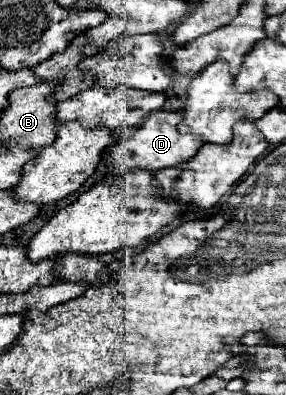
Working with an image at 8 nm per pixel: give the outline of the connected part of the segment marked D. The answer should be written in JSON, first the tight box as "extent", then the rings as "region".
{"extent":[108,110,204,174],"region":[[[158,110],[158,112],[150,114],[136,132],[132,132],[128,138],[120,140],[120,144],[116,142],[112,146],[110,158],[108,158],[110,166],[114,166],[116,172],[120,172],[120,174],[130,172],[134,166],[156,172],[160,168],[176,166],[176,164],[182,164],[182,162],[194,158],[204,142],[196,134],[182,134],[178,130],[180,122],[182,122],[182,112]]]}

